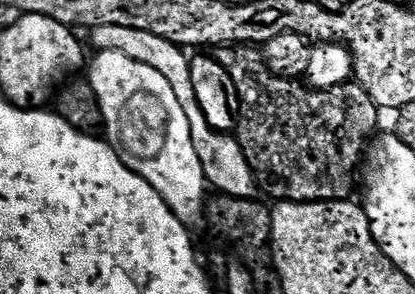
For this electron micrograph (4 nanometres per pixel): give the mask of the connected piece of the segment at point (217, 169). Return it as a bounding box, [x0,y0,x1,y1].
[90,25,257,199]

